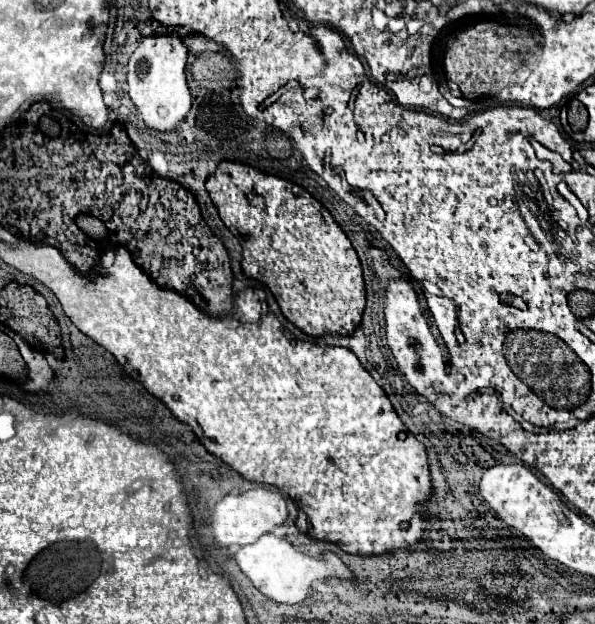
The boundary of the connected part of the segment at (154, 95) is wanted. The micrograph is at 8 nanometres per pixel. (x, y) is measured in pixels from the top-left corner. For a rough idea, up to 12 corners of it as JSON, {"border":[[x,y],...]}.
{"border":[[178,35],[144,37],[128,93],[148,127],[188,115],[188,49]]}

